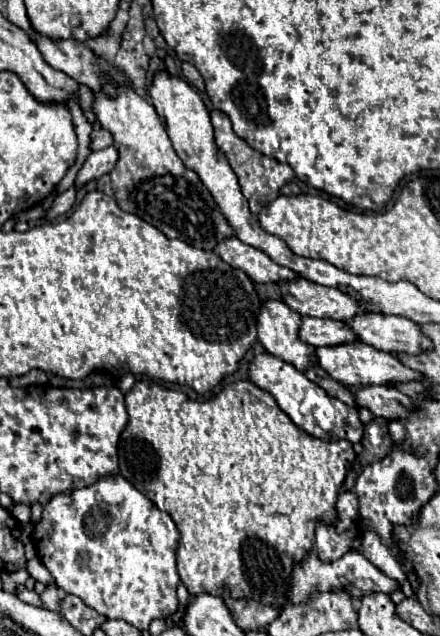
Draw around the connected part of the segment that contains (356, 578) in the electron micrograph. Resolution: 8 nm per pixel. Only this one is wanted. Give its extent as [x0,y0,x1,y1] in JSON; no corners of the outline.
[288,550,402,604]

